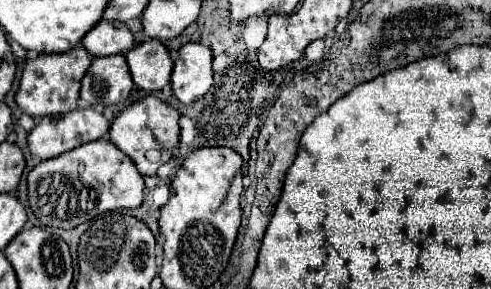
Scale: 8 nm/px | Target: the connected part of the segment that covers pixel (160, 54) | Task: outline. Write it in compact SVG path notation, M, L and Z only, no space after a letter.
M157 39L135 45L125 53L133 83L143 91L159 91L169 83L173 61L165 45Z

